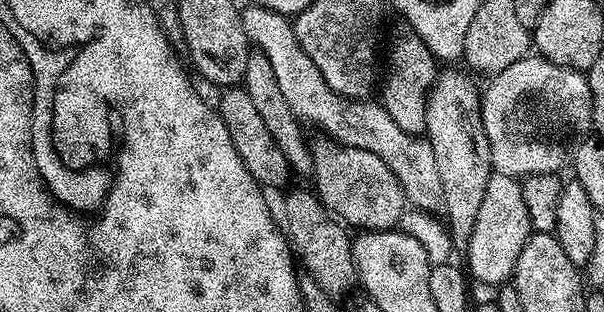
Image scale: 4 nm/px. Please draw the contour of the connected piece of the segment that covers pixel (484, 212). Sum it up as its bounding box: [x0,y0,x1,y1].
[464,171,531,285]

